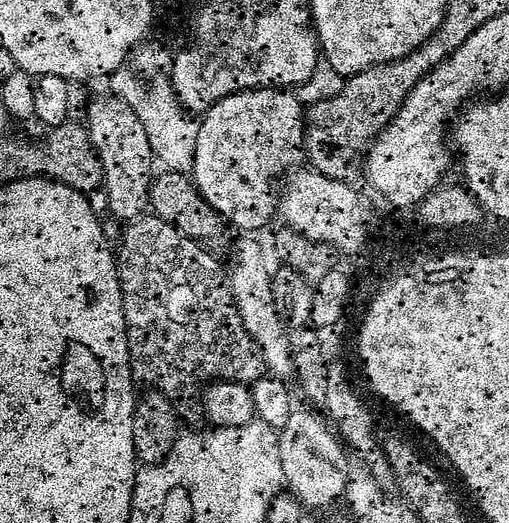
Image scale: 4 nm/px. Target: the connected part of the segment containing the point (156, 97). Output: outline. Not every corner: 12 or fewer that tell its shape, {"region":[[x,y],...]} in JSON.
{"region":[[132,71],[108,91],[143,122],[156,163],[192,173],[199,123],[168,83]]}

